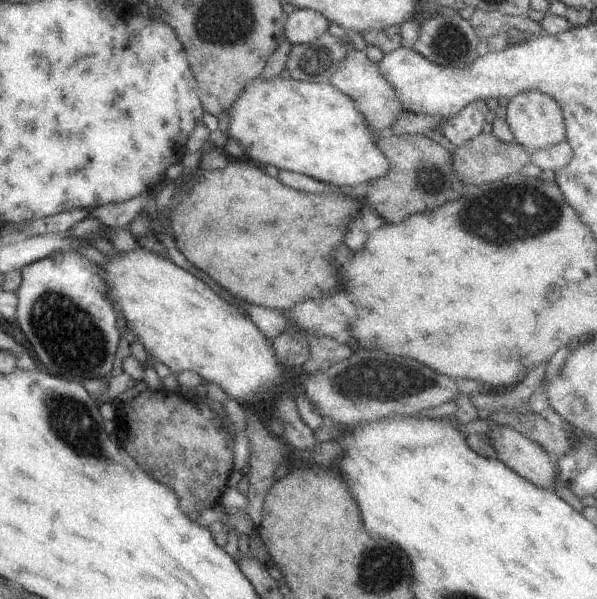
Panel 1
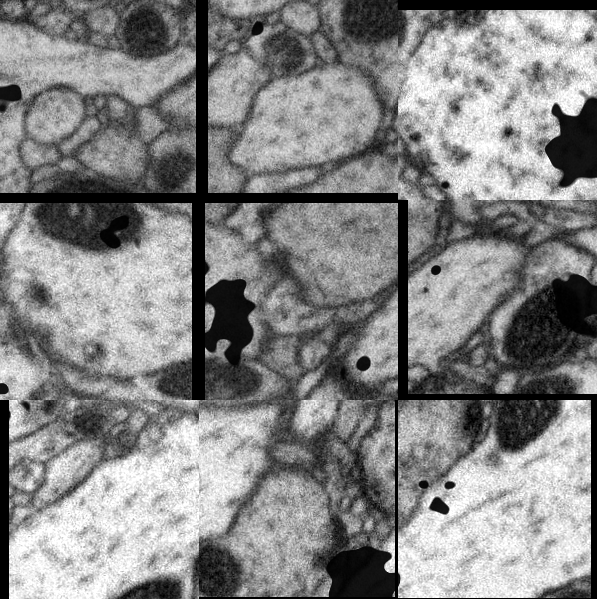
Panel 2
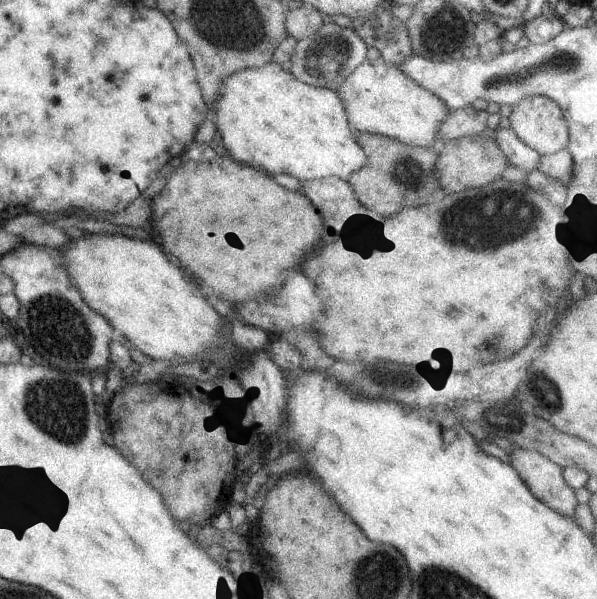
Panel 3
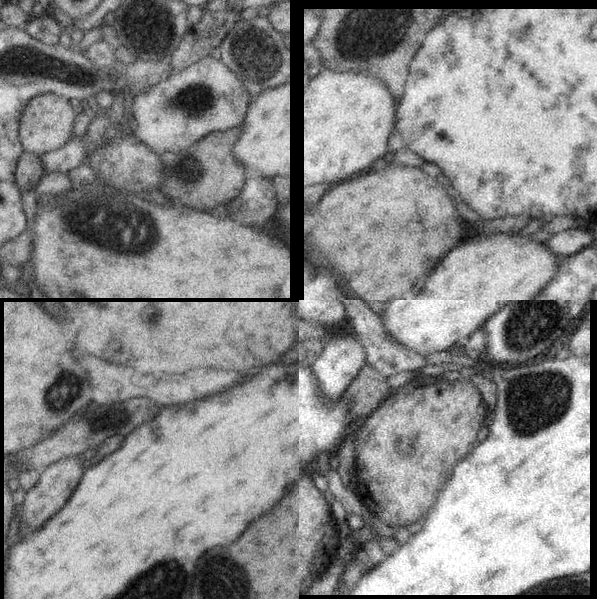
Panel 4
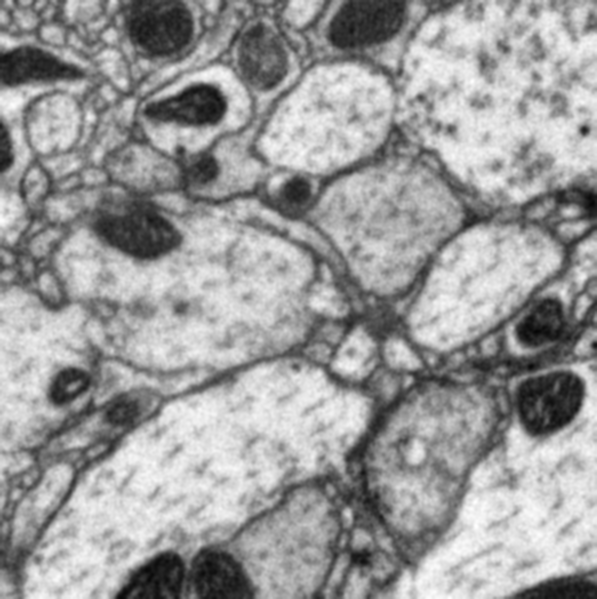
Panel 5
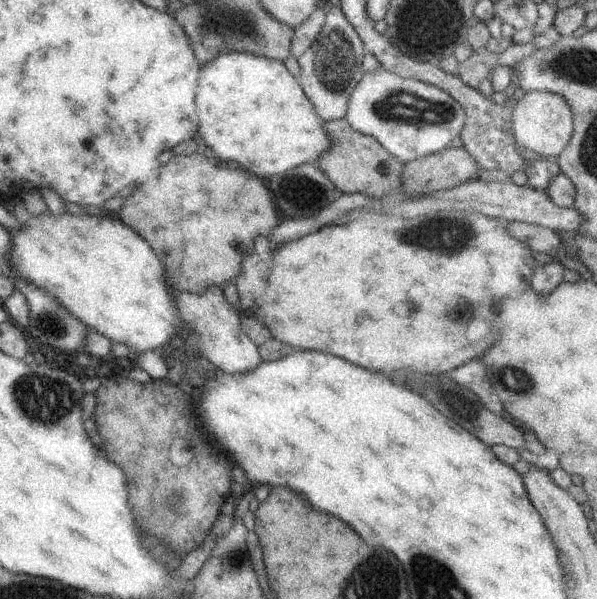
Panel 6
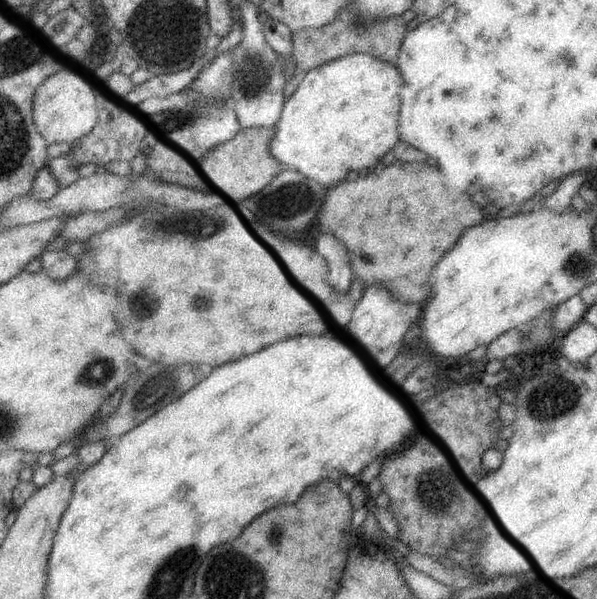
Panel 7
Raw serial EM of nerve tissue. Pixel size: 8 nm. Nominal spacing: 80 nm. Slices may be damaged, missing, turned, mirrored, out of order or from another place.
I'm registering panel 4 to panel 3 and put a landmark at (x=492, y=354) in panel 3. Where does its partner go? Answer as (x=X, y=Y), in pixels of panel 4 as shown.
(x=108, y=356)

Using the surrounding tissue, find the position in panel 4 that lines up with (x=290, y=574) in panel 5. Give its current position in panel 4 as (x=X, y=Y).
(x=294, y=576)

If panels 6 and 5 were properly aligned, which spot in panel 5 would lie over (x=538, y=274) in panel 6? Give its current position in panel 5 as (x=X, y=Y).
(x=58, y=274)

